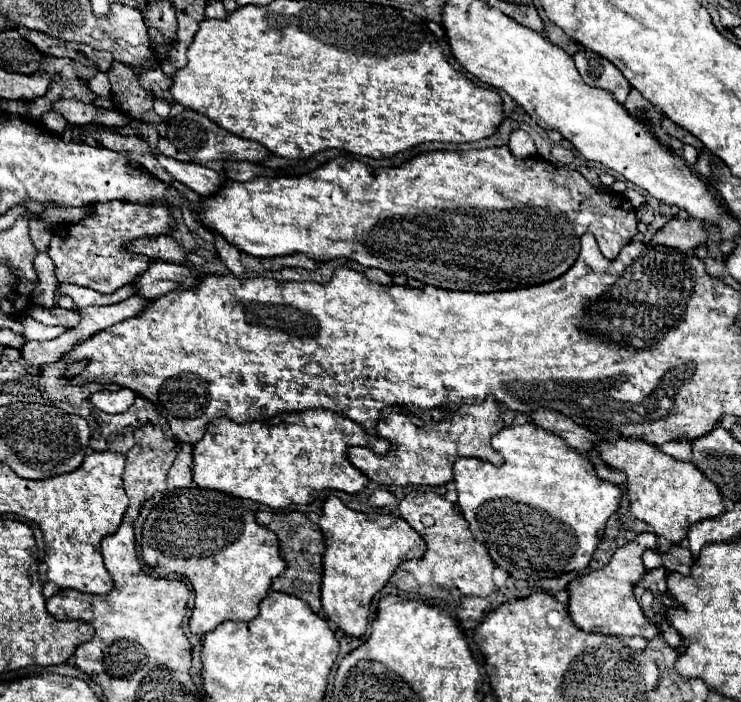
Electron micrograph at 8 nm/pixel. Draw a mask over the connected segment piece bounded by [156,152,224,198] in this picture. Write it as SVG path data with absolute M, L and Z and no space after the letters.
M156 152L156 158L164 166L164 170L168 170L178 182L186 184L190 190L194 190L202 198L214 196L222 188L222 182L224 182L222 176L206 166L200 166L194 162L184 164L184 162L178 162L174 158L166 158L160 152Z

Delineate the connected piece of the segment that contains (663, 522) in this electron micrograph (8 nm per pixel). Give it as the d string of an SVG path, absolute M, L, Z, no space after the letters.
M632 438L600 442L596 450L608 466L626 472L630 514L652 526L656 536L668 548L672 544L680 544L686 538L690 524L724 514L724 502L718 488L690 462L674 460L672 456L660 452L660 448Z

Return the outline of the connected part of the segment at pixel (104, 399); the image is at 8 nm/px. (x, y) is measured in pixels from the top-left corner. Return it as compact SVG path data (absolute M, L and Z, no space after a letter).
M120 388L118 392L102 390L102 392L92 394L90 400L94 402L94 406L98 406L106 414L120 414L134 404L136 394L132 390L126 390L126 388Z

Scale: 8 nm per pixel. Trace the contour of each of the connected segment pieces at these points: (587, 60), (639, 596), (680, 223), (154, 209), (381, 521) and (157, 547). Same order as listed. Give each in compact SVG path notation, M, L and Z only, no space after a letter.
M580 50L574 56L574 62L576 62L576 68L578 68L582 80L588 86L612 92L614 100L620 104L626 102L628 92L630 92L630 84L614 64L610 64L600 54L588 52L588 50Z
M656 568L648 570L646 576L634 588L636 600L644 612L644 616L656 626L670 626L666 620L668 608L678 608L666 588L666 570Z
M680 210L664 228L660 228L652 236L652 244L672 246L682 252L694 250L704 242L706 242L704 222L700 218L688 216L684 210Z
M112 200L108 204L92 204L90 216L70 224L64 236L54 234L50 240L48 256L56 266L58 282L86 286L102 294L112 294L118 288L132 284L144 270L148 270L148 256L140 256L128 250L130 240L156 238L170 234L176 228L176 218L168 204L124 204Z
M328 496L324 502L320 528L326 538L326 552L324 552L324 576L322 576L322 608L330 622L334 622L340 630L348 636L362 638L368 628L368 616L364 616L364 608L372 604L374 594L378 594L400 562L412 560L424 554L424 540L422 536L402 518L390 514L364 514L350 510L340 498Z
M208 488L174 490L160 498L156 508L148 514L142 530L142 560L162 576L184 576L190 580L196 592L196 606L190 618L190 630L198 636L208 634L226 620L250 622L258 616L258 604L266 598L270 584L276 576L286 570L284 558L280 556L278 536L256 522L256 514L242 506L244 500L228 496L224 492Z

